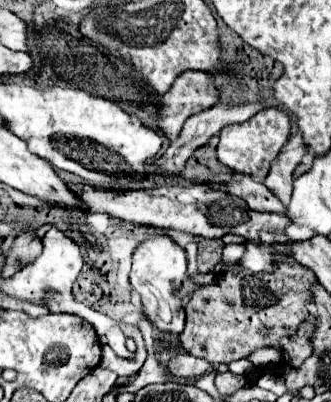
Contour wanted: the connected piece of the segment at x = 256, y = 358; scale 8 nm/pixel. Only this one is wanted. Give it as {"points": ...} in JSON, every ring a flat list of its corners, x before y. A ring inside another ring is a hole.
{"points":[[268,347,256,350,246,359,248,359,254,367,261,367,266,366,269,362,284,361,284,352,281,348]]}

